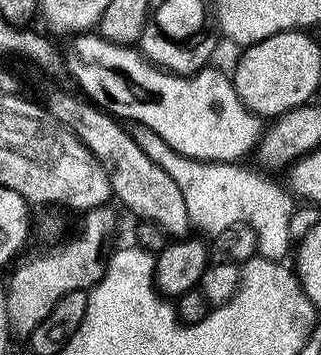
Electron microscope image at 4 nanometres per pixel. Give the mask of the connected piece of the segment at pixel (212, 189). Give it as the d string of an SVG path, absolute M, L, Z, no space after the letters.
M144 131L142 135L138 137L141 150L153 163L159 164L175 180L175 184L179 185L179 190L183 193L184 203L187 205L190 225L196 231L198 229L198 233L207 234L208 237L212 238L231 227L247 224L256 234L256 253L260 257L273 261L285 259L289 248L291 250L293 246L293 239L290 236L290 222L297 207L296 201L290 193L285 190L284 193L279 185L241 167L240 163L195 161L193 158L184 157L175 152L159 135L152 131Z

